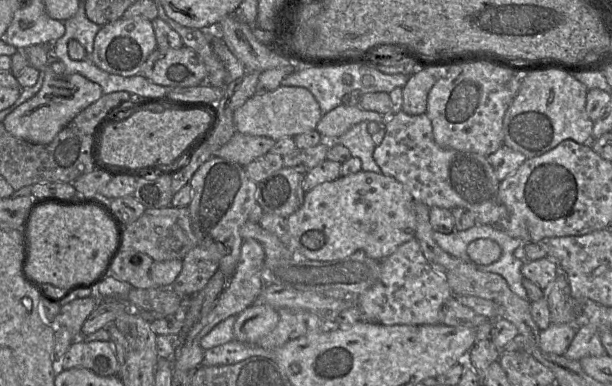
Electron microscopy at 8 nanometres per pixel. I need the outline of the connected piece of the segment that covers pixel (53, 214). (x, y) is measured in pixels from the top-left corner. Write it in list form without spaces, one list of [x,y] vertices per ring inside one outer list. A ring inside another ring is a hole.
[[[41,205],[30,218],[27,236],[29,252],[26,273],[39,282],[58,286],[98,280],[104,273],[109,255],[118,245],[118,233],[113,222],[94,205]]]

